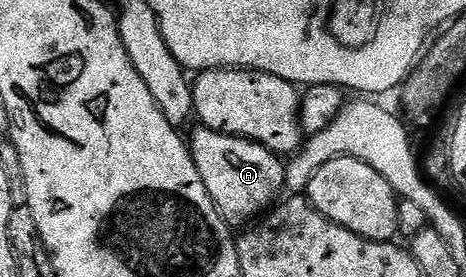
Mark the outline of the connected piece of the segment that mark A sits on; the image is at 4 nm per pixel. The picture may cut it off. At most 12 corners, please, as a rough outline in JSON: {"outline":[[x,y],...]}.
{"outline":[[201,127],[190,154],[218,214],[249,226],[283,196],[283,158]]}

